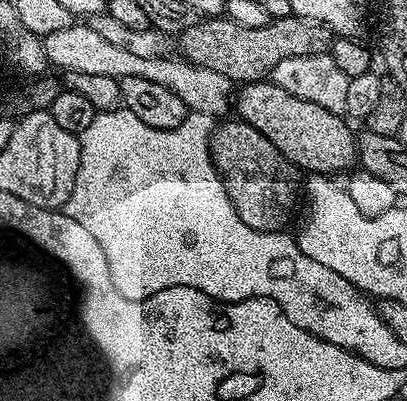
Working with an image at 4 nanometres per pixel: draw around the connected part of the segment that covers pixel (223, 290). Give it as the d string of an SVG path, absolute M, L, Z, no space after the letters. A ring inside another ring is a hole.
M128 110L98 112L97 117L91 122L91 126L87 126L87 130L83 130L79 134L81 141L79 174L75 178L73 193L70 194L69 201L64 206L65 215L74 216L86 230L91 230L95 242L99 242L99 246L103 246L103 254L107 254L111 278L123 294L123 298L148 300L149 297L157 296L169 288L191 287L224 305L239 304L242 300L274 300L287 314L287 318L291 318L291 322L305 320L305 316L309 316L309 308L313 308L313 320L317 320L317 324L325 324L325 332L329 332L329 320L325 320L325 316L321 316L321 308L325 308L325 312L329 312L329 300L325 300L325 304L321 304L321 300L317 300L317 292L313 292L313 288L305 288L305 284L317 284L317 276L305 276L305 272L297 272L297 264L309 264L309 258L307 258L307 254L303 254L296 239L292 235L289 237L289 234L251 230L251 226L247 226L247 222L243 222L243 218L239 218L225 189L225 183L217 173L217 167L213 165L209 141L213 139L214 127L214 117L207 115L206 112L190 112L184 123L171 130L155 130L151 126L147 126L147 122L139 122L139 118L135 118L135 114L131 114Z

